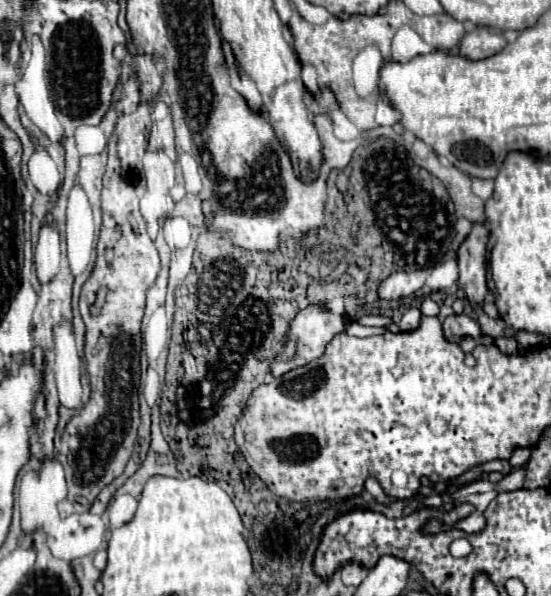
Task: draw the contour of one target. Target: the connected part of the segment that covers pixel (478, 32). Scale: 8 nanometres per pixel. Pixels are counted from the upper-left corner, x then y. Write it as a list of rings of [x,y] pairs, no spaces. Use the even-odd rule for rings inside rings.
[[[477,27],[475,31],[467,33],[461,39],[459,53],[463,57],[469,57],[471,61],[479,61],[479,59],[491,57],[493,53],[499,53],[505,45],[507,45],[507,41],[503,39],[503,35],[499,35],[487,27]],[[461,45],[463,45],[463,49],[461,49]]]

